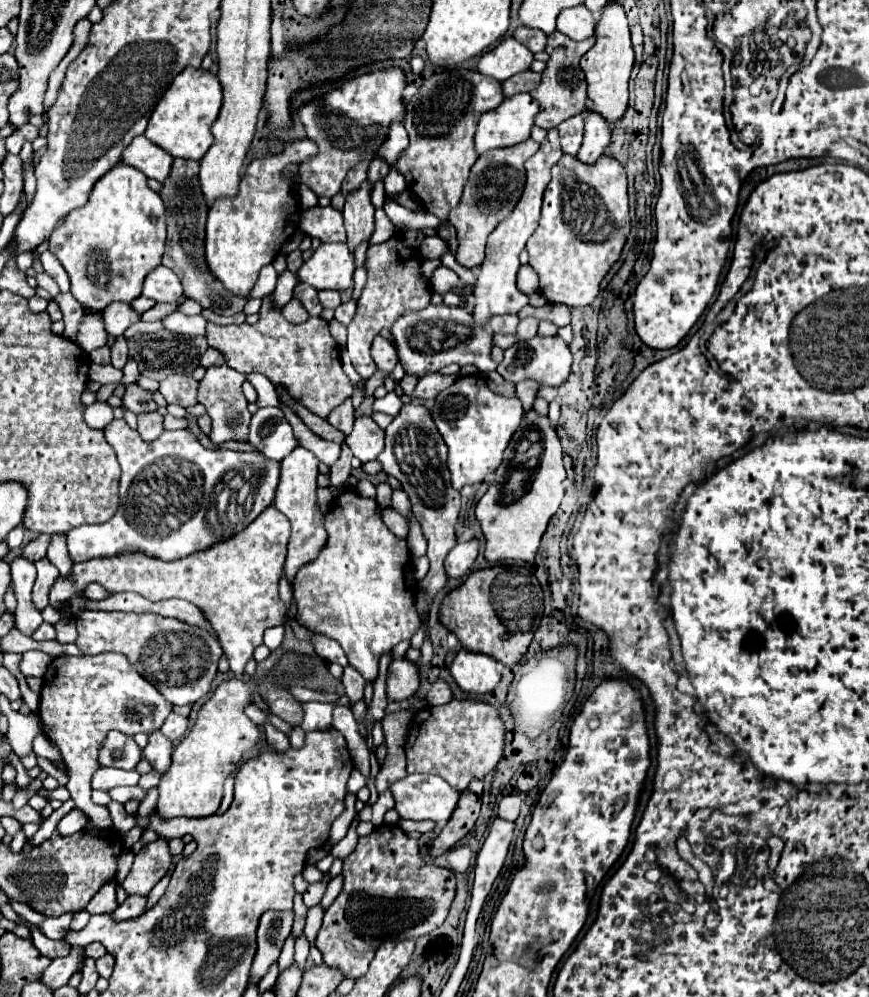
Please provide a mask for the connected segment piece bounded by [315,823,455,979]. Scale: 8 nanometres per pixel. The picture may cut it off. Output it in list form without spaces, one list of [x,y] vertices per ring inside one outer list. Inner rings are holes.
[[[399,825],[375,827],[371,835],[361,837],[355,851],[343,861],[343,889],[333,905],[325,911],[323,925],[315,939],[315,947],[323,953],[323,961],[329,967],[337,967],[345,977],[361,977],[367,973],[375,951],[385,941],[417,939],[437,929],[453,903],[455,897],[455,873],[451,869],[427,863],[421,857],[419,843],[405,835]]]

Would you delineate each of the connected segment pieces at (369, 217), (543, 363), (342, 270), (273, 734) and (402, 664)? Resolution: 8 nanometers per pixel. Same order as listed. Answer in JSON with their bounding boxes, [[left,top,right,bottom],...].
[[343,181,375,251],[497,337,571,387],[297,243,355,291],[264,721,289,751],[387,657,419,701]]

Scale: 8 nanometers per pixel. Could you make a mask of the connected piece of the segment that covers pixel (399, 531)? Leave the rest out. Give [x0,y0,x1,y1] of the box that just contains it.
[383,509,409,537]

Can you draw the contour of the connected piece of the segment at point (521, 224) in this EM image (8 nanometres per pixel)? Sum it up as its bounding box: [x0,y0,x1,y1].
[473,129,563,327]

